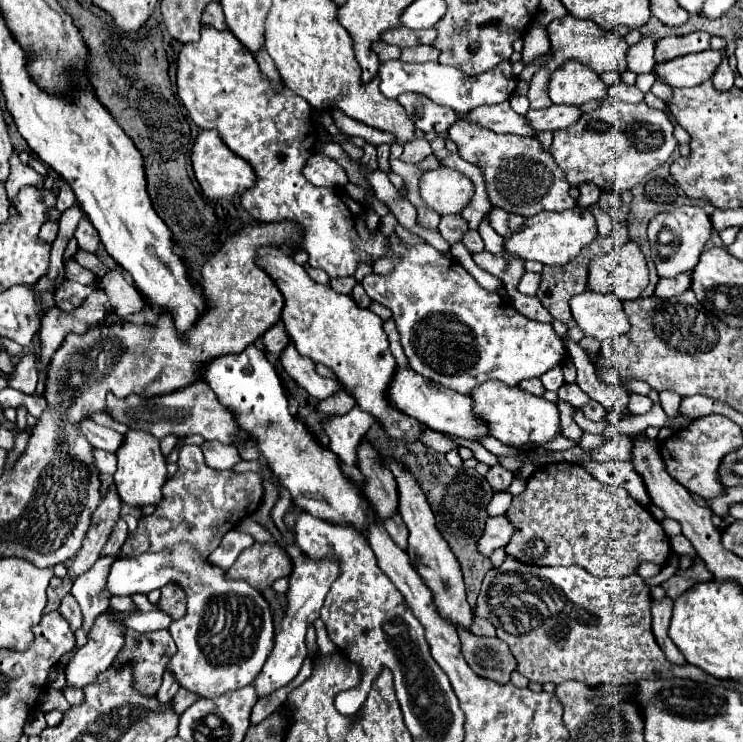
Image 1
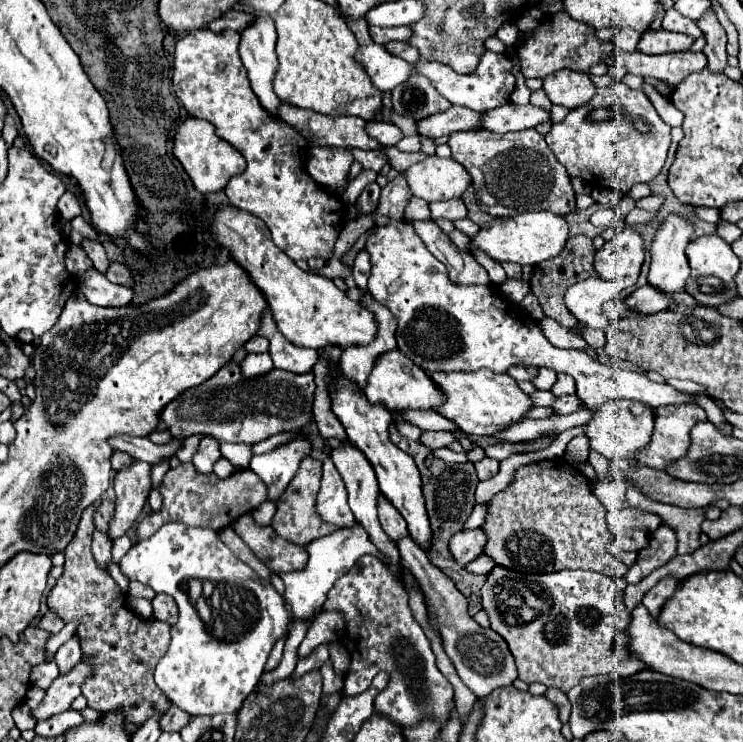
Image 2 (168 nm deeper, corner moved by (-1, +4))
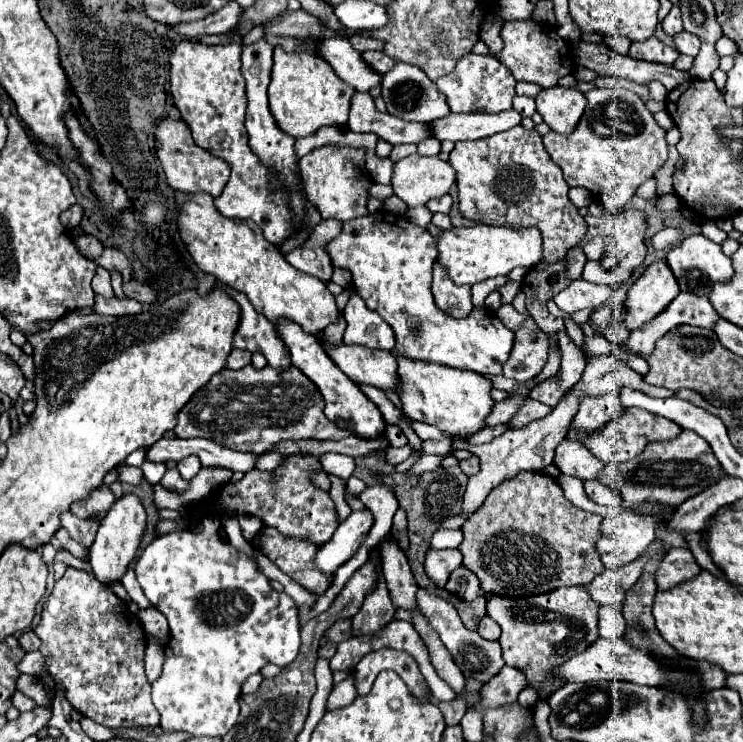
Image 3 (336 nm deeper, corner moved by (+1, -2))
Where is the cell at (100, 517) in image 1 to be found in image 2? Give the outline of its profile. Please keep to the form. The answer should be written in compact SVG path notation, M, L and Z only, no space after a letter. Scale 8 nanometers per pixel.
M91 505L79 521L79 527L65 547L65 573L57 579L47 595L47 607L61 621L79 621L75 635L81 639L81 661L93 667L91 677L81 685L87 705L97 711L119 711L127 721L141 725L145 719L163 715L169 709L165 695L153 685L153 669L165 655L171 641L171 627L161 621L147 621L127 607L127 595L93 559L91 533L95 505Z

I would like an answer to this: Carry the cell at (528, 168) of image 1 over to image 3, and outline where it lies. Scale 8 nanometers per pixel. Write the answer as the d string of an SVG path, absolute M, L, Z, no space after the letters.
M513 127L509 131L477 139L477 141L459 141L449 153L449 163L457 171L457 189L459 189L459 209L461 215L485 223L485 225L511 225L511 227L539 227L543 235L543 261L563 259L571 247L575 247L587 233L587 223L579 215L577 207L569 201L569 185L563 179L561 169L553 163L549 153L543 147L541 135L533 129Z

